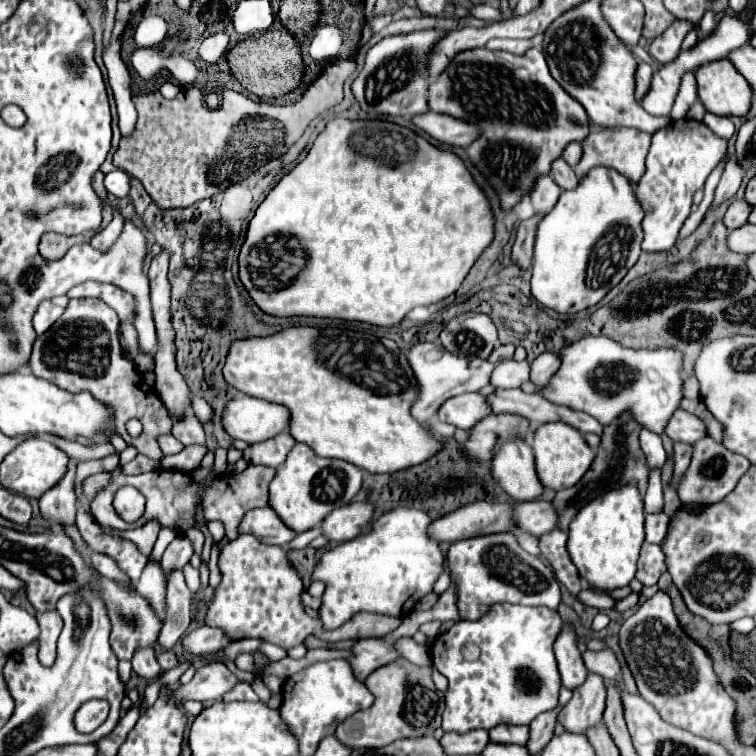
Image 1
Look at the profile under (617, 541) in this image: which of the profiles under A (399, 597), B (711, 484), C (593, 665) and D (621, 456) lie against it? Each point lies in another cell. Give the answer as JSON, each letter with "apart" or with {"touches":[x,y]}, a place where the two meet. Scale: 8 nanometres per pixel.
{"A":"apart","B":"apart","C":"apart","D":{"touches":[601,496]}}

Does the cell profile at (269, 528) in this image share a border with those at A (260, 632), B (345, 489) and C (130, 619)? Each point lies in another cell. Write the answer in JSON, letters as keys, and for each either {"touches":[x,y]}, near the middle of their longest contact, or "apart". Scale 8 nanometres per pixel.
{"A":{"touches":[262,541]},"B":{"touches":[281,519]},"C":"apart"}

